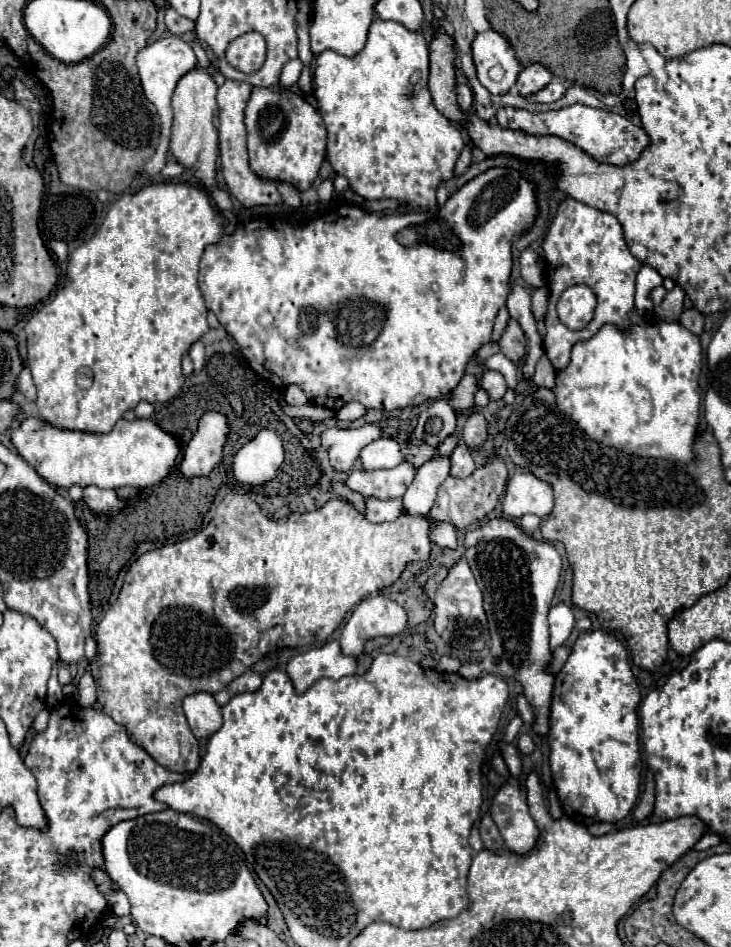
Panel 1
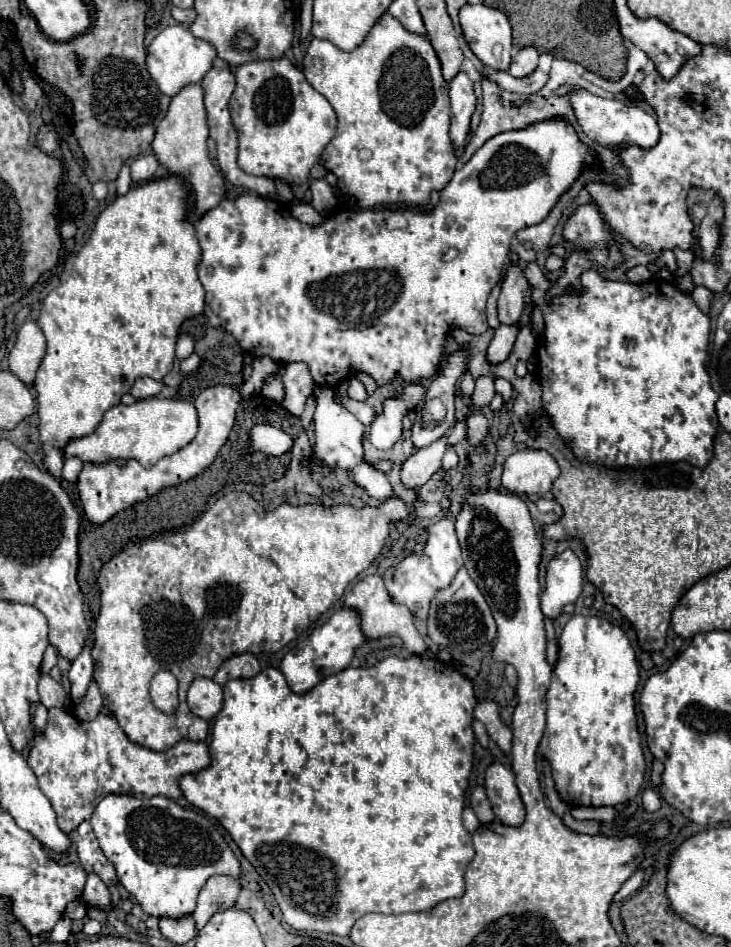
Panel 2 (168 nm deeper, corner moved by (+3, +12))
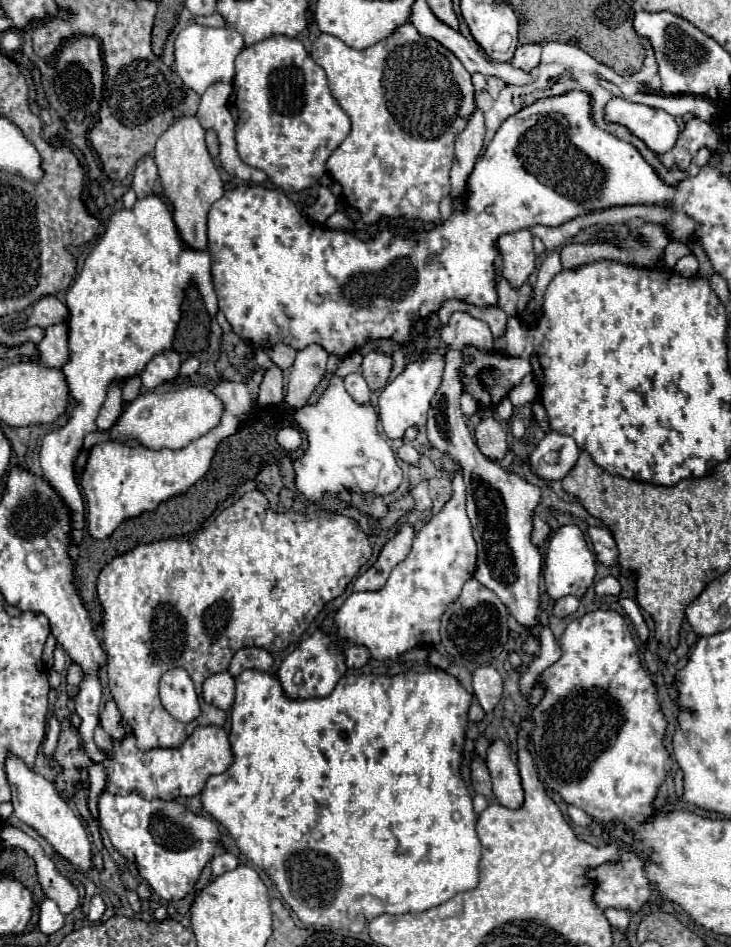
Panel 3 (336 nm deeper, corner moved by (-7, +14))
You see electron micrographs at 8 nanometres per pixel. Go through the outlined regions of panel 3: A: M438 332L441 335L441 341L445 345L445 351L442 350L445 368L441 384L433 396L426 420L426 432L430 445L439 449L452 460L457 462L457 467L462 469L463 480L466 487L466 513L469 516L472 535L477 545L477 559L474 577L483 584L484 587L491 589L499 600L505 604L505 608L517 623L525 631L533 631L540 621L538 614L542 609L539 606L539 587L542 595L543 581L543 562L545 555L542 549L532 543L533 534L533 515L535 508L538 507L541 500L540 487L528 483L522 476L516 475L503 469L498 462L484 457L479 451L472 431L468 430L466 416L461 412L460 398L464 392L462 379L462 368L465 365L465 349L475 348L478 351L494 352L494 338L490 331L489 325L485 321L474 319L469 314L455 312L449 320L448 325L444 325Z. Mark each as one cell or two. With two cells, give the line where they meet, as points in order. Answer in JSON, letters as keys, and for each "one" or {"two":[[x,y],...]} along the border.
{"A":"one"}

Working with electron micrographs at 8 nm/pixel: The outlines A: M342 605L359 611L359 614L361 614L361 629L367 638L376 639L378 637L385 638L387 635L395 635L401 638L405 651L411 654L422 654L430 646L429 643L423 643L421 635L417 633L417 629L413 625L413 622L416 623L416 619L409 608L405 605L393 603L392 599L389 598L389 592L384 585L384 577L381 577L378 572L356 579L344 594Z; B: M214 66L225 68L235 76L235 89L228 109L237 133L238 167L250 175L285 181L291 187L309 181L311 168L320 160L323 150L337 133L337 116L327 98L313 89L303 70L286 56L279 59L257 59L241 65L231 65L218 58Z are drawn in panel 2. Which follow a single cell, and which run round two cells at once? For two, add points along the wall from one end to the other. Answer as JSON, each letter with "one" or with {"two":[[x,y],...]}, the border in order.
{"A":"one","B":"one"}

